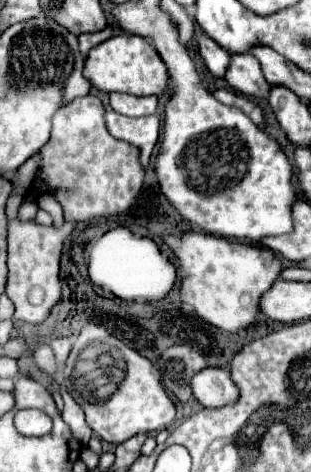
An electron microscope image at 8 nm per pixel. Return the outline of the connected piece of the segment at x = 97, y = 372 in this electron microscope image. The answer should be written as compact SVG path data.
M95 325L81 329L65 363L63 385L85 411L93 435L113 445L137 433L157 433L169 427L177 413L175 401L153 373L151 361Z

